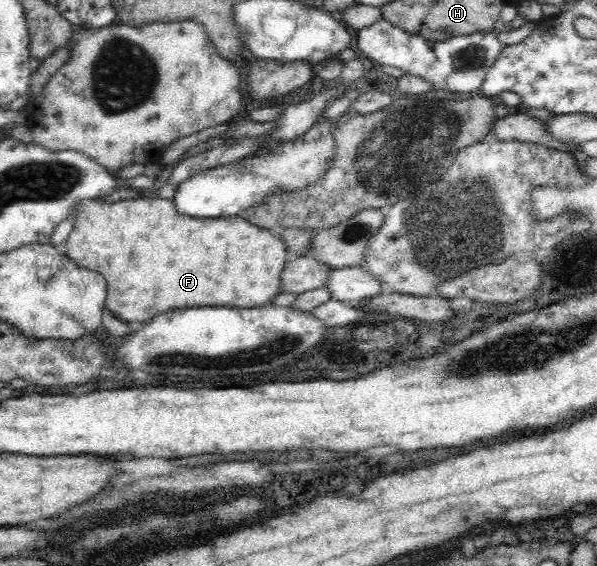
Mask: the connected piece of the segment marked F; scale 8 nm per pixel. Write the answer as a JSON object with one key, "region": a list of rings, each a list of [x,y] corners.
{"region":[[[133,198],[133,201],[119,201],[119,203],[99,203],[89,201],[89,205],[77,205],[75,211],[79,211],[73,233],[67,241],[67,256],[79,266],[87,268],[88,271],[99,273],[107,281],[107,293],[104,305],[124,322],[137,322],[139,319],[151,319],[155,311],[173,311],[183,307],[239,307],[241,309],[254,308],[270,304],[282,291],[281,272],[284,270],[287,260],[287,247],[279,232],[265,230],[243,219],[242,215],[231,218],[195,218],[187,215],[178,215],[173,205],[173,200]]]}

